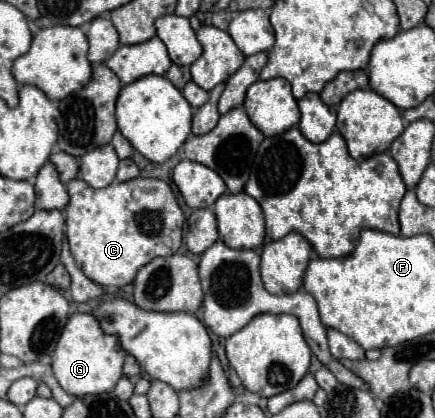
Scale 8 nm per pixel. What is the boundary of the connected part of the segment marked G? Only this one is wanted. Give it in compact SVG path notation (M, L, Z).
M75 313L69 317L53 353L53 373L59 385L73 397L107 393L123 377L125 353L115 335L105 335L97 319L89 313Z

